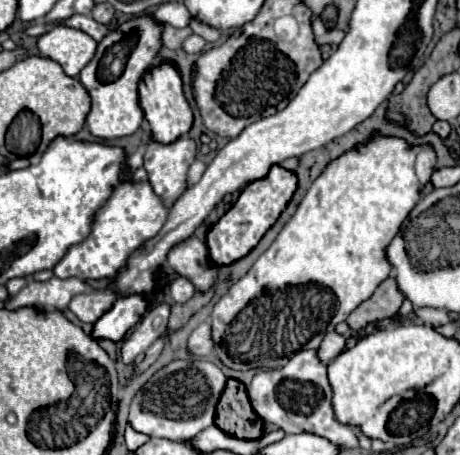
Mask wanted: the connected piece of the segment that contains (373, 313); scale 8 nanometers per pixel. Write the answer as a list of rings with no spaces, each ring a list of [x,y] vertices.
[[[390,276],[386,278],[378,288],[376,292],[364,300],[350,316],[348,316],[348,326],[350,330],[354,332],[362,332],[362,328],[370,322],[376,322],[376,320],[384,320],[384,318],[390,318],[394,314],[398,314],[402,302],[406,300],[406,296],[400,292],[398,284],[396,284],[396,278]]]

